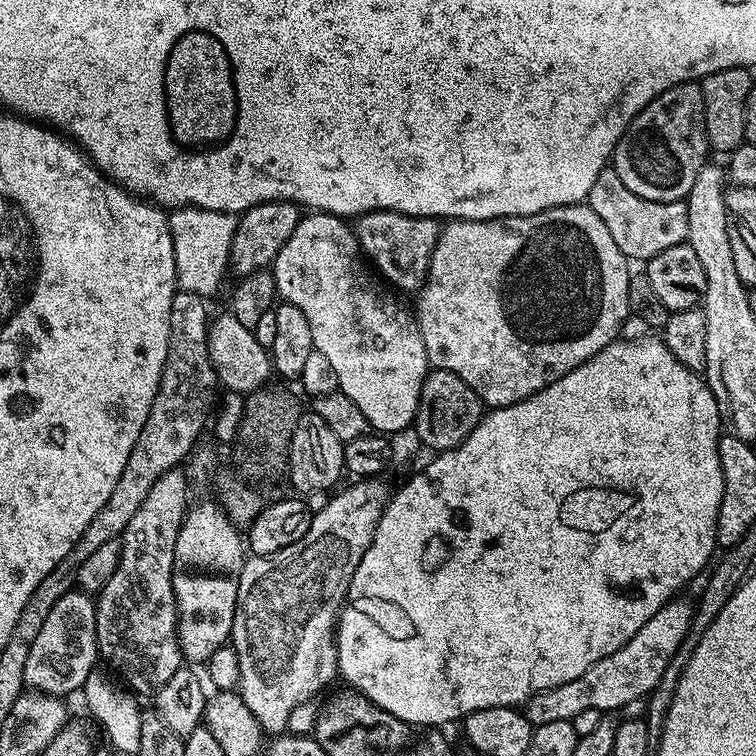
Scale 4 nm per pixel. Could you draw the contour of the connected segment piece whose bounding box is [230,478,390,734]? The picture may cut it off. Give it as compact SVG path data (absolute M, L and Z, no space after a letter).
M380 478L357 479L349 488L332 494L337 496L329 495L329 500L320 509L315 509L306 534L298 538L294 546L286 546L286 550L278 550L269 556L245 559L238 582L238 602L234 610L230 647L237 654L240 697L246 706L250 706L265 733L283 733L280 731L287 726L292 711L337 677L336 621L347 601L354 570L358 570L358 562L362 562L362 554L366 554L374 538L378 518L388 505L390 488L384 482Z

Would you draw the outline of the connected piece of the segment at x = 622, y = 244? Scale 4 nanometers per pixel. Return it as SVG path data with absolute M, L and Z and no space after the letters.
M611 166L598 174L594 186L590 186L586 203L594 210L594 214L598 214L598 218L602 218L602 222L606 222L606 230L610 230L618 250L622 250L629 261L650 261L662 254L662 250L670 250L670 246L678 246L687 241L690 214L684 200L642 198L634 194L634 190L630 190L622 178L618 178L616 169Z

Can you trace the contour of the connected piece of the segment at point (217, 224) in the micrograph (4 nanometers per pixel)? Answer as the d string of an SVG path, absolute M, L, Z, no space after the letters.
M192 205L169 213L168 225L174 245L175 278L179 291L210 298L219 288L230 266L229 252L237 222L235 213L202 210Z

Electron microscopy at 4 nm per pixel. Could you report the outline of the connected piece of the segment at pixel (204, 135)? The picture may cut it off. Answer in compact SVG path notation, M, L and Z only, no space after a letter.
M209 32L186 33L173 46L164 68L164 99L172 136L178 144L202 148L223 143L237 116L235 80L224 44Z

